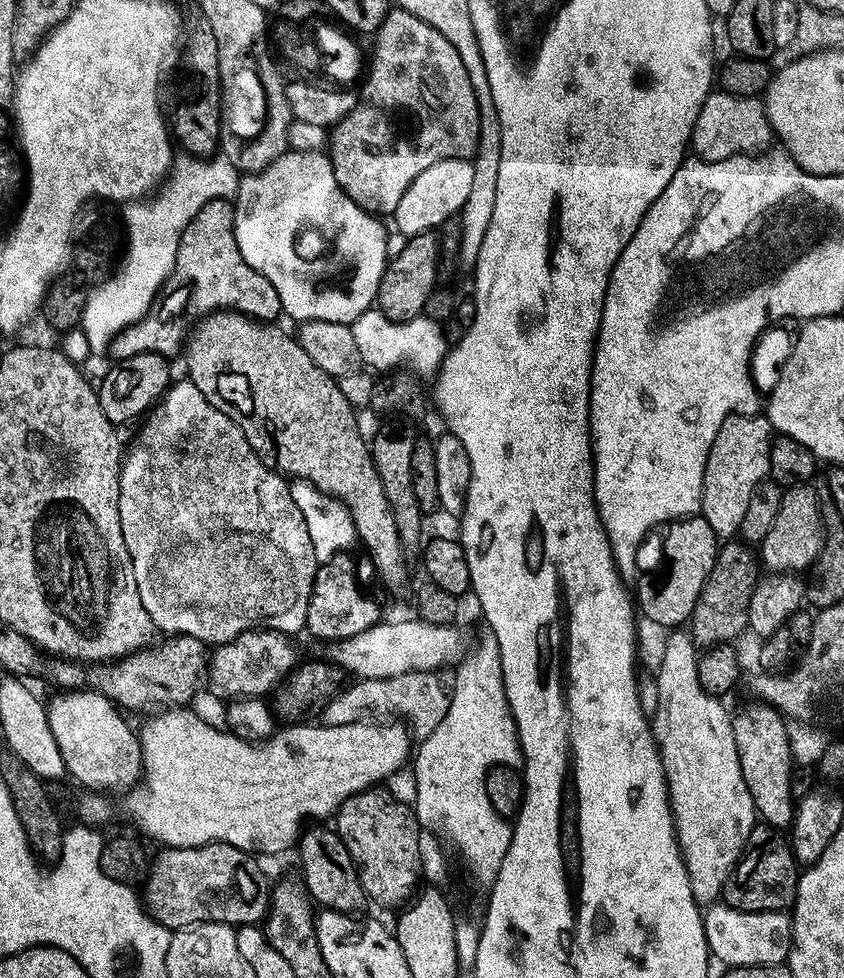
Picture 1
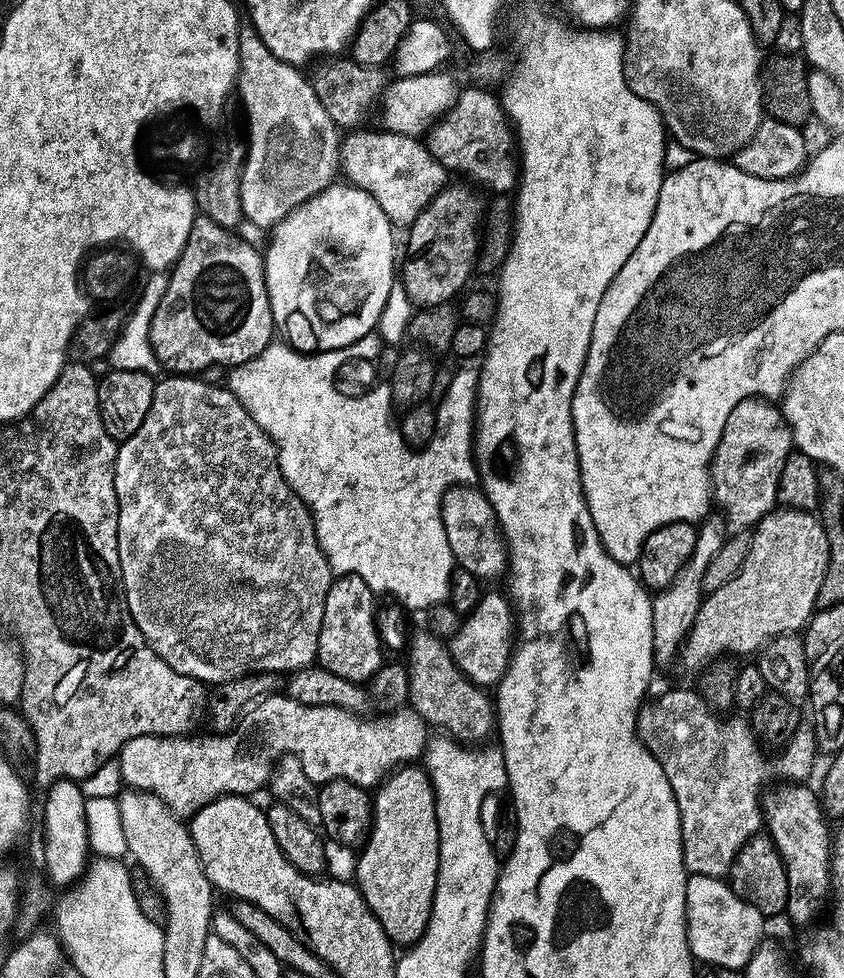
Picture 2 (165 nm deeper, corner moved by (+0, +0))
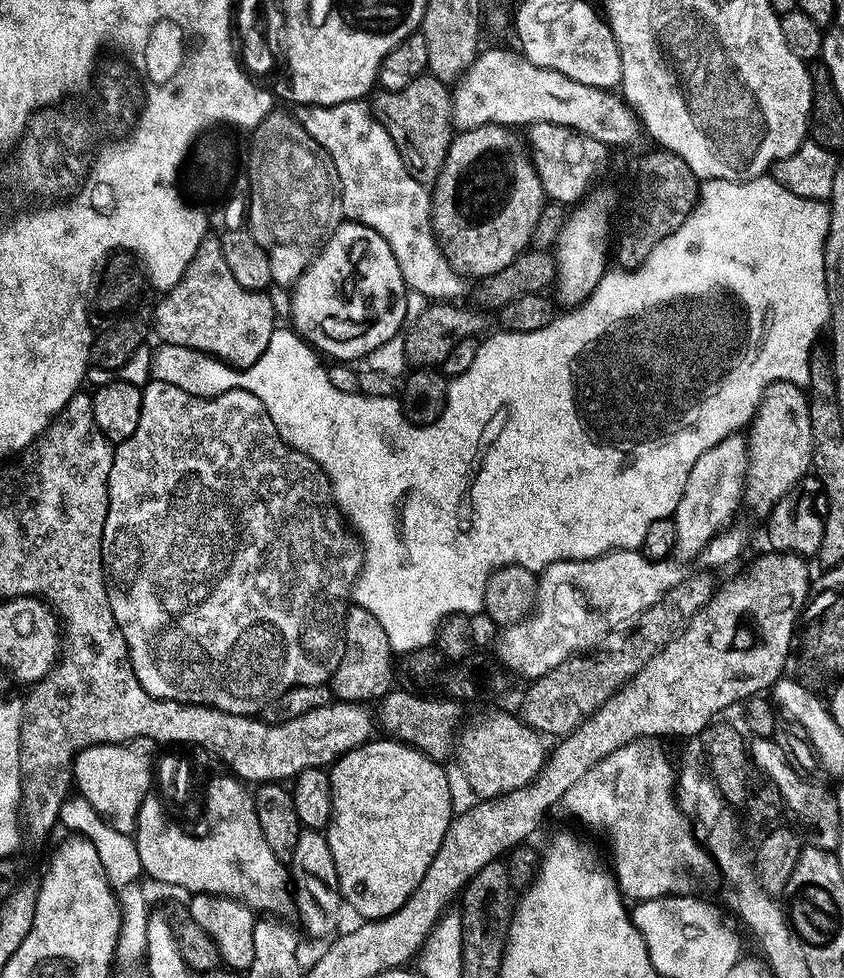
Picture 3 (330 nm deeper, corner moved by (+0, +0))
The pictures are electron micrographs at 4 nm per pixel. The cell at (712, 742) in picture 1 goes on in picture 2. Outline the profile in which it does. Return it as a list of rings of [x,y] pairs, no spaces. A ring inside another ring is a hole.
[[[708,518],[699,525],[694,542],[693,553],[677,572],[676,579],[652,596],[652,629],[654,630],[655,659],[668,660],[679,653],[689,628],[700,609],[702,599],[702,578],[706,574],[706,566],[710,564],[714,554],[722,550],[726,539],[723,519]]]

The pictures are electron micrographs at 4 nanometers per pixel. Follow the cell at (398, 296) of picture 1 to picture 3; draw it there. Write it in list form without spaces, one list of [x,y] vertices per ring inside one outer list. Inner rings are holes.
[[[488,124],[453,135],[442,170],[431,189],[432,229],[436,241],[456,271],[465,278],[493,276],[522,253],[529,251],[532,235],[540,224],[546,197],[532,157],[519,131],[503,124]]]

